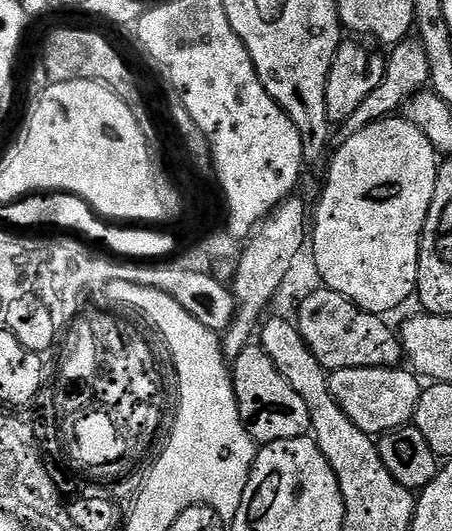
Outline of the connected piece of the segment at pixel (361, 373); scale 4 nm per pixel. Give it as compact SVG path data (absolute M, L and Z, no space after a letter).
M368 367L367 369L339 369L329 375L329 388L343 413L363 433L374 437L386 435L413 423L423 383L412 370L395 367Z

